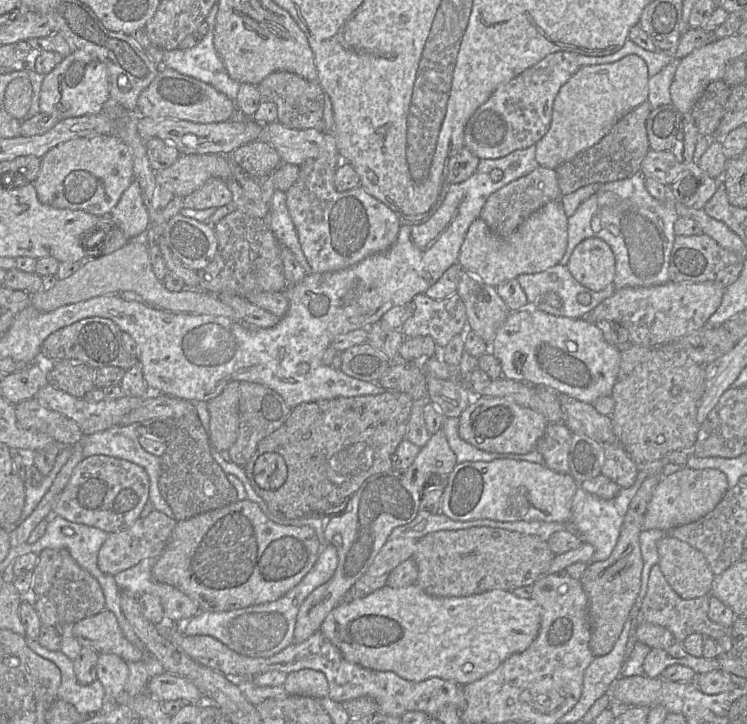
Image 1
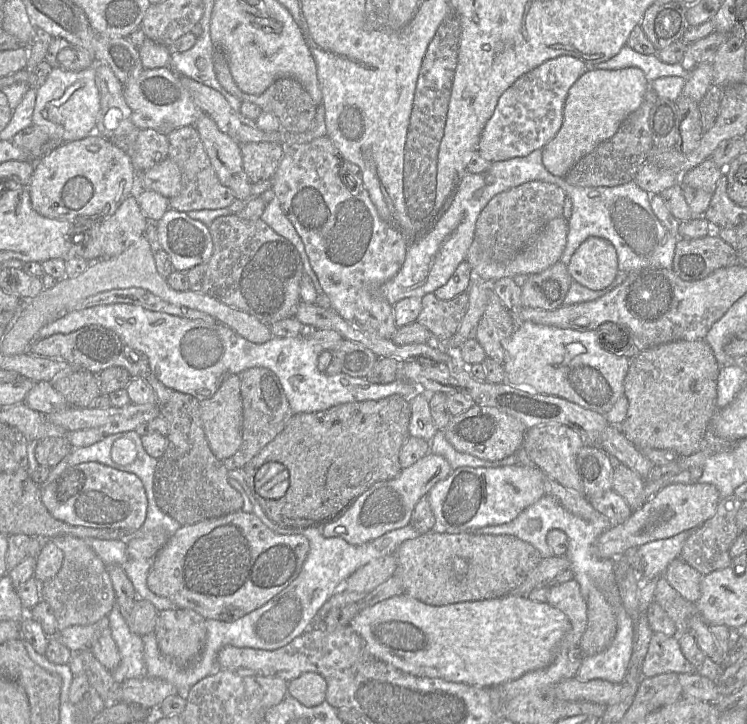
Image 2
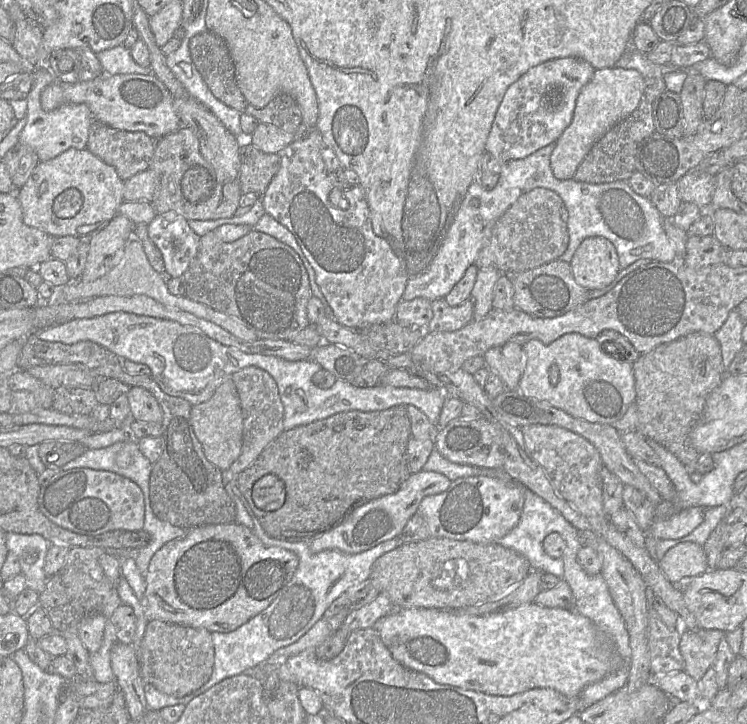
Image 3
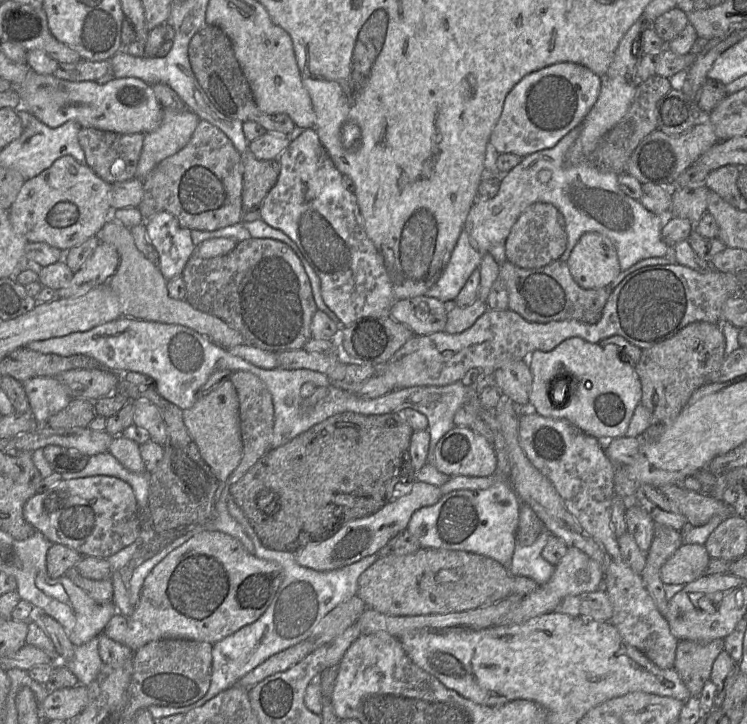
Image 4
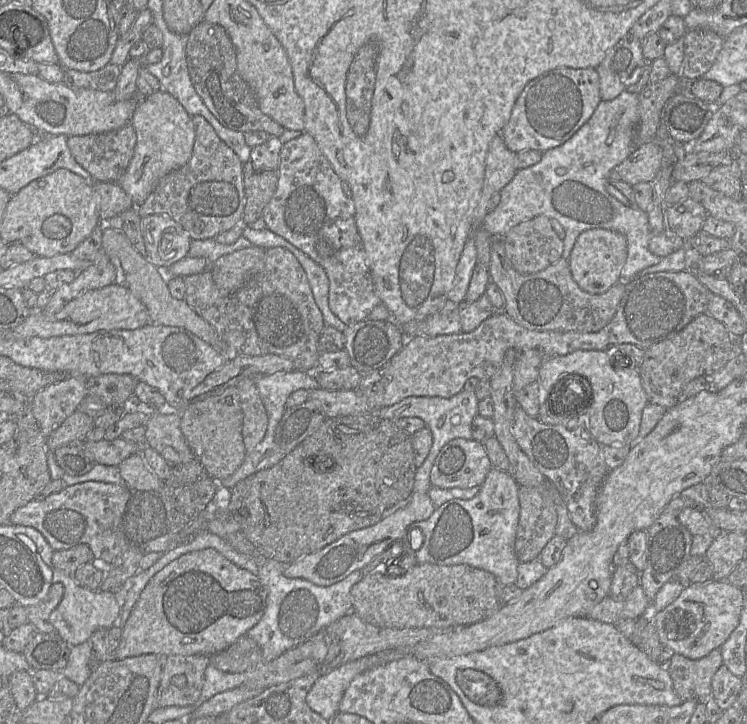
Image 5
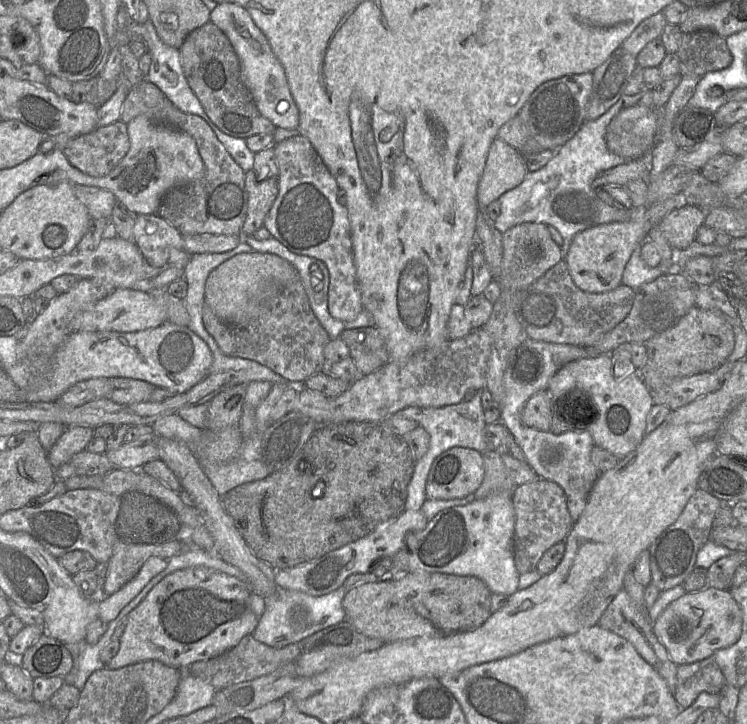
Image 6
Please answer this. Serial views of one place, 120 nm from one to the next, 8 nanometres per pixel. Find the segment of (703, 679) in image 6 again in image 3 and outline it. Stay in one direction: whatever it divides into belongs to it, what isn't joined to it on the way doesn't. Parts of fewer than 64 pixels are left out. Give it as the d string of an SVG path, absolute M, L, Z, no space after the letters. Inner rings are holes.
M682 629L679 648L685 661L684 671L694 680L700 681L706 671L713 667L719 643L725 637L725 634L717 629L698 629L693 631Z

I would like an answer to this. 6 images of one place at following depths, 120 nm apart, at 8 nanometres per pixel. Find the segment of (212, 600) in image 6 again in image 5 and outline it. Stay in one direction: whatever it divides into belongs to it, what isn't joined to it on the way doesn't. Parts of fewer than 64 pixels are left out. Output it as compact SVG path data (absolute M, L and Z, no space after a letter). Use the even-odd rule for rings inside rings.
M215 549L184 554L166 565L146 585L122 629L114 659L122 660L142 654L215 655L246 635L259 622L266 609L267 595L257 575L235 565Z

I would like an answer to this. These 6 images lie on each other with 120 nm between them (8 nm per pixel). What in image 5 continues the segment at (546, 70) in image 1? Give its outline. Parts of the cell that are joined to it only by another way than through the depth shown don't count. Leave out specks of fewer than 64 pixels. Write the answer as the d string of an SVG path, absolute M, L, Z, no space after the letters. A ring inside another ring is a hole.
M562 67L550 70L526 84L501 130L501 136L512 152L545 152L567 141L588 121L600 101L600 80L596 69Z

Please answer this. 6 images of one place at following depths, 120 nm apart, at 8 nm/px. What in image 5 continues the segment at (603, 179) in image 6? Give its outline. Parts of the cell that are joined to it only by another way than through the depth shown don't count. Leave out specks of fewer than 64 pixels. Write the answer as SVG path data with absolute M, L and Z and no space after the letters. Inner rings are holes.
M653 140L638 147L609 174L609 181L623 181L633 186L651 183L657 176L662 162L662 150Z

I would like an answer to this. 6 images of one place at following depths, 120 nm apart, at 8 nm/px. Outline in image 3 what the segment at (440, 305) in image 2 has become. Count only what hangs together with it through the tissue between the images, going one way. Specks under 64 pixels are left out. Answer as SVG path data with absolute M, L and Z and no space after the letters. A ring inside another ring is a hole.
M444 298L431 301L433 317L426 327L427 332L453 332L462 329L474 318L471 299L457 306L449 306Z

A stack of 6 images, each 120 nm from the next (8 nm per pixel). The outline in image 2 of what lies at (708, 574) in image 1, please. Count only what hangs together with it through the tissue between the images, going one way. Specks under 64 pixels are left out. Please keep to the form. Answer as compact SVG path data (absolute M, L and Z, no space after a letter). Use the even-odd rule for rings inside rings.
M676 558L667 566L664 576L669 584L687 601L696 603L701 596L702 575L682 558Z

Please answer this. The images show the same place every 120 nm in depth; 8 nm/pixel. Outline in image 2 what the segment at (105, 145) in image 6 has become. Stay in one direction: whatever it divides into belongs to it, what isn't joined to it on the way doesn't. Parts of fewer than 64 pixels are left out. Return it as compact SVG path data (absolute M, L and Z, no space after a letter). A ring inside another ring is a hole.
M137 128L135 132L124 137L112 143L128 154L137 175L168 158L169 141L162 132L152 128Z

